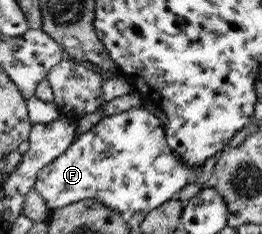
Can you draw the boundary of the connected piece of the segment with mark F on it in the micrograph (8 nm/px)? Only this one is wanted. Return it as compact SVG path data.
M131 108L120 114L104 116L93 128L83 132L62 154L39 170L34 187L50 211L90 198L127 218L135 212L143 211L146 214L163 202L176 198L179 191L185 185L195 182L199 174L199 169L187 169L165 145L162 124L155 115Z

